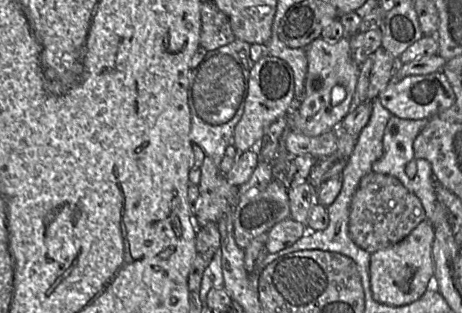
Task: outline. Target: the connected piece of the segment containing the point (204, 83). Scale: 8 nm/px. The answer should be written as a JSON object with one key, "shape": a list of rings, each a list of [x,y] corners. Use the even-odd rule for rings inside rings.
{"shape":[[[237,38],[220,48],[208,51],[201,59],[198,50],[189,65],[188,106],[191,115],[189,137],[200,146],[215,165],[220,164],[226,148],[232,144],[233,134],[245,107],[250,71],[254,61],[250,57],[251,44]]]}

